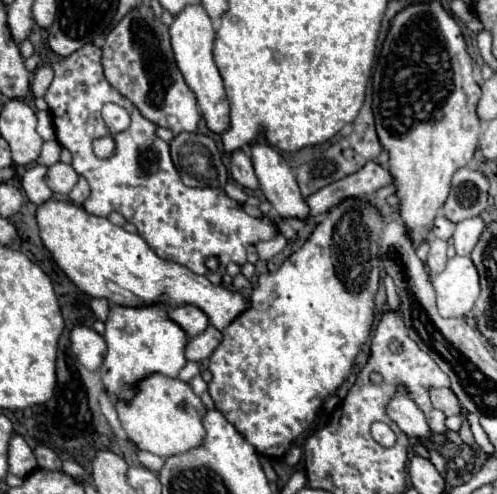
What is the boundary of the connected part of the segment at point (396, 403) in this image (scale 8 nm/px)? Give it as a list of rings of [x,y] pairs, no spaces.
[[[398,390],[390,400],[386,412],[406,436],[422,442],[432,440],[432,430],[424,418],[424,412],[406,396],[406,392]]]

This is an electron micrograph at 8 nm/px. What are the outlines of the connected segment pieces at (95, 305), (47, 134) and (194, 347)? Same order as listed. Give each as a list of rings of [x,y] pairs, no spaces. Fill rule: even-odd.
[[[94,298],[94,300],[90,302],[90,308],[94,310],[94,314],[96,314],[96,318],[98,318],[98,320],[106,322],[106,318],[108,318],[108,312],[110,312],[110,302],[108,302],[108,300]]]
[[[36,112],[38,116],[38,132],[42,134],[44,140],[54,140],[54,124],[52,124],[52,118],[48,112]]]
[[[208,326],[202,334],[194,336],[188,346],[186,346],[186,360],[192,360],[192,362],[200,362],[200,360],[206,360],[214,348],[220,344],[222,340],[222,334],[220,330],[216,330],[214,326]]]

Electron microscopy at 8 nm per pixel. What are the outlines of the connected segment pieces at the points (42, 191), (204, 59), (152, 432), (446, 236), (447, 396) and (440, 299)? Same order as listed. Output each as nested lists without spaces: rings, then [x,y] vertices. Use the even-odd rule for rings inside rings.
[[[34,164],[22,176],[22,188],[24,188],[26,196],[38,206],[54,196],[54,192],[46,186],[44,176],[46,176],[46,166],[42,166],[42,164]]]
[[[200,4],[186,6],[180,12],[180,16],[174,18],[174,24],[170,26],[170,40],[172,40],[172,50],[174,50],[178,70],[182,72],[184,82],[196,94],[196,100],[198,100],[198,106],[202,110],[208,130],[214,134],[224,134],[230,128],[230,104],[226,100],[220,72],[212,58],[214,26],[212,26],[212,20],[206,16],[206,10]]]
[[[152,374],[138,382],[136,388],[138,392],[130,402],[116,400],[116,410],[128,438],[140,450],[170,458],[204,444],[206,430],[202,426],[202,418],[206,416],[206,406],[186,382],[162,374]]]
[[[438,216],[436,222],[434,222],[432,234],[434,234],[436,238],[440,238],[440,240],[450,240],[452,234],[454,234],[454,228],[456,228],[456,224],[450,222],[446,216]]]
[[[432,388],[430,390],[430,398],[432,398],[434,408],[446,412],[446,416],[452,416],[452,414],[460,414],[462,412],[460,402],[458,402],[456,394],[450,388]]]
[[[454,256],[448,266],[434,276],[436,304],[444,318],[466,316],[480,296],[480,276],[468,256]]]

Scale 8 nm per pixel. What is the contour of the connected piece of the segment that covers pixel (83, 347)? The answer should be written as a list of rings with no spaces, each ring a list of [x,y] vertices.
[[[80,324],[80,326],[74,326],[70,340],[72,340],[72,352],[76,354],[78,362],[84,368],[88,368],[90,372],[96,372],[102,366],[104,354],[106,354],[104,336],[100,336],[92,328]]]

